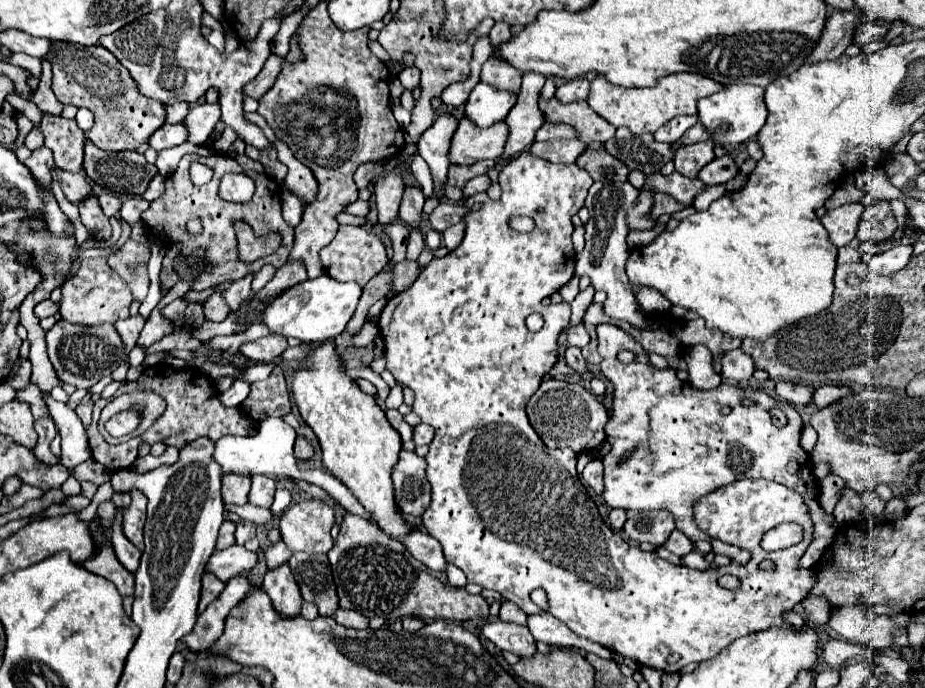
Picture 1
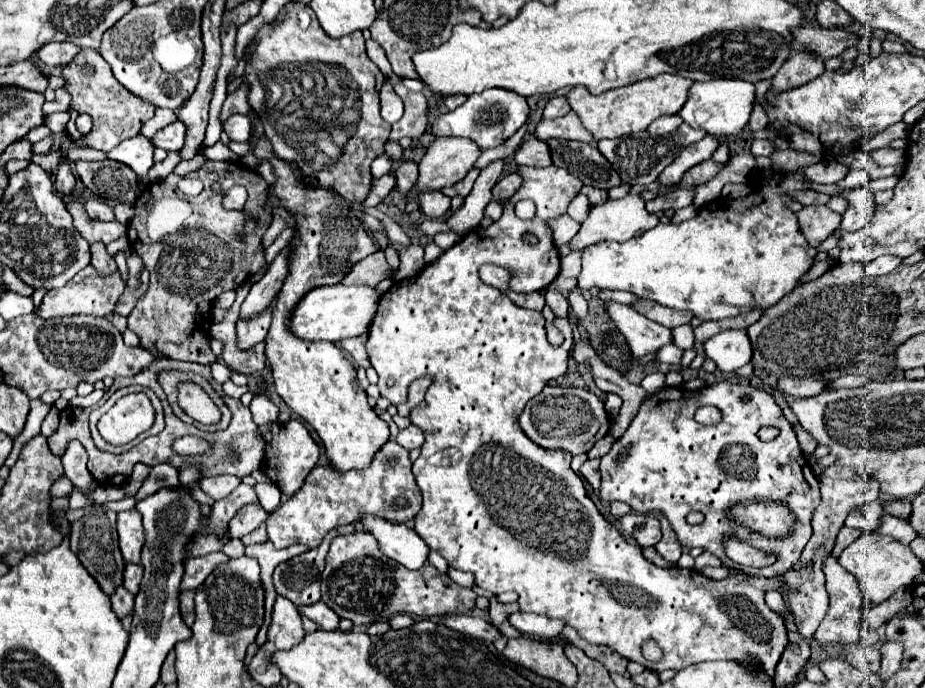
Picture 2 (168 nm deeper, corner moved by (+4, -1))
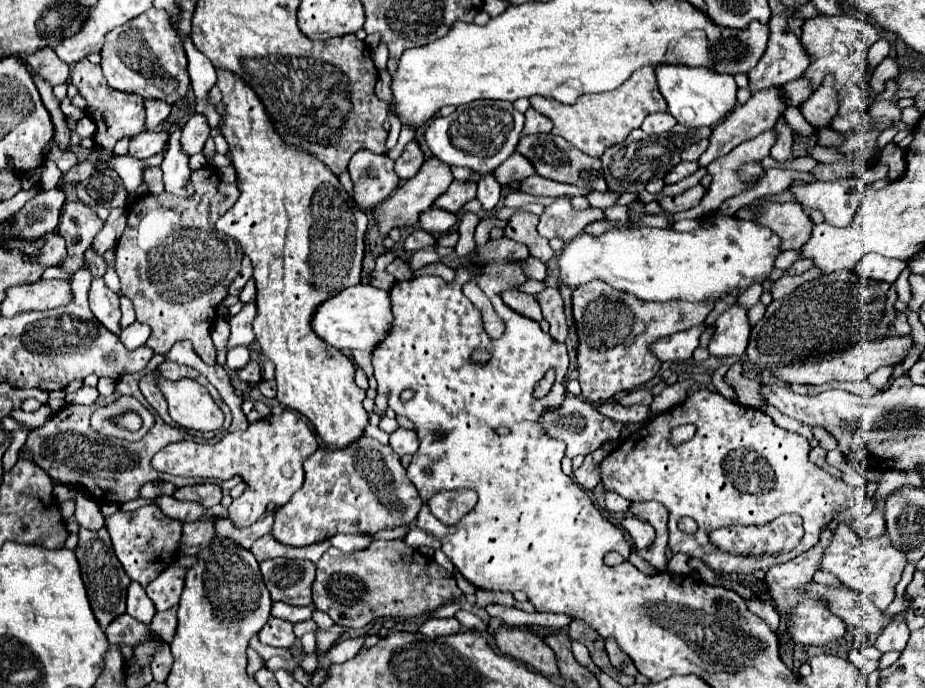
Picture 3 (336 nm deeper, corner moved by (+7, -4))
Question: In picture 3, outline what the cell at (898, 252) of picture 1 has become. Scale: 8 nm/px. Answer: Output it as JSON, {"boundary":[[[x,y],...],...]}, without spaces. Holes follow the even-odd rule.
{"boundary":[[[869,253],[869,255],[865,255],[865,257],[857,263],[857,269],[855,269],[855,271],[857,271],[863,279],[895,281],[905,267],[907,267],[907,263],[901,261],[901,259],[887,259],[887,257],[883,257],[883,255]]]}

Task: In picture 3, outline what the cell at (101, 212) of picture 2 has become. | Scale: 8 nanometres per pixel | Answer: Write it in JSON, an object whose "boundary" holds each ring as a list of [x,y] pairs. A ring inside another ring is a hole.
{"boundary":[[[81,201],[67,203],[63,207],[59,233],[69,245],[69,261],[65,261],[63,269],[75,273],[83,267],[83,253],[93,243],[95,235],[103,229],[103,223],[105,221],[97,215],[97,211]]]}

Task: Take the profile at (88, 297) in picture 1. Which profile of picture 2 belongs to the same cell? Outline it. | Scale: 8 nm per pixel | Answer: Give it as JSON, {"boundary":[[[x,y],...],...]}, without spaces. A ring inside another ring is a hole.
{"boundary":[[[86,266],[80,270],[66,286],[58,290],[48,290],[42,298],[40,308],[36,306],[36,314],[42,318],[54,318],[54,316],[70,316],[70,314],[94,314],[94,316],[110,316],[114,312],[114,304],[118,296],[124,290],[124,282],[120,280],[120,274],[112,276],[98,276],[92,266]]]}

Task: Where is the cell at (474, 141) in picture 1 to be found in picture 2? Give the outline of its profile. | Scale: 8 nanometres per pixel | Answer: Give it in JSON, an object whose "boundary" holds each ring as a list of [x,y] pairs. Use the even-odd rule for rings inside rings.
{"boundary":[[[436,138],[428,146],[426,154],[422,156],[422,160],[418,164],[420,176],[418,176],[412,192],[416,196],[420,196],[424,192],[434,192],[434,190],[442,190],[446,186],[454,186],[456,182],[460,182],[468,174],[468,170],[474,166],[478,156],[480,156],[480,148],[468,138]]]}

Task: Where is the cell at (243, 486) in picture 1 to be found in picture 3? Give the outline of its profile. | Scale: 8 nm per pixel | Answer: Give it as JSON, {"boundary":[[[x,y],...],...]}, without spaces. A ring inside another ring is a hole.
{"boundary":[[[203,483],[203,485],[189,485],[189,487],[181,487],[173,493],[175,499],[181,501],[197,501],[205,507],[215,507],[221,503],[221,487],[215,483]]]}

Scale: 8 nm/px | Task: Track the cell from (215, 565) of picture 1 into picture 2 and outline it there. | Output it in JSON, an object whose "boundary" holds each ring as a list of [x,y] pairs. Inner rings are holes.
{"boundary":[[[212,552],[212,554],[190,558],[188,562],[184,562],[184,582],[180,582],[180,592],[196,590],[204,582],[204,578],[214,570],[214,566],[226,560],[228,556],[224,556],[222,552]]]}

